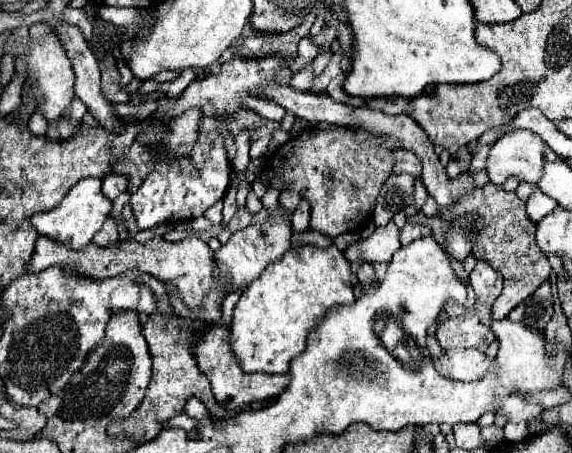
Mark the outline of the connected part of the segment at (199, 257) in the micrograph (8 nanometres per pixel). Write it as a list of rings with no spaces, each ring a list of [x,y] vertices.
[[[39,237],[35,245],[35,255],[29,261],[29,267],[25,269],[25,273],[39,273],[41,269],[49,269],[49,267],[65,267],[81,277],[91,277],[91,279],[107,279],[107,277],[125,273],[129,269],[137,269],[165,283],[175,315],[195,317],[205,321],[221,321],[221,301],[227,293],[223,293],[223,289],[217,285],[217,279],[215,279],[217,265],[213,259],[213,251],[199,237],[187,237],[177,243],[171,243],[163,237],[153,237],[145,243],[127,239],[121,243],[113,243],[109,247],[97,247],[89,243],[85,249],[79,249],[79,251],[69,249],[61,243],[55,243],[47,237]]]

